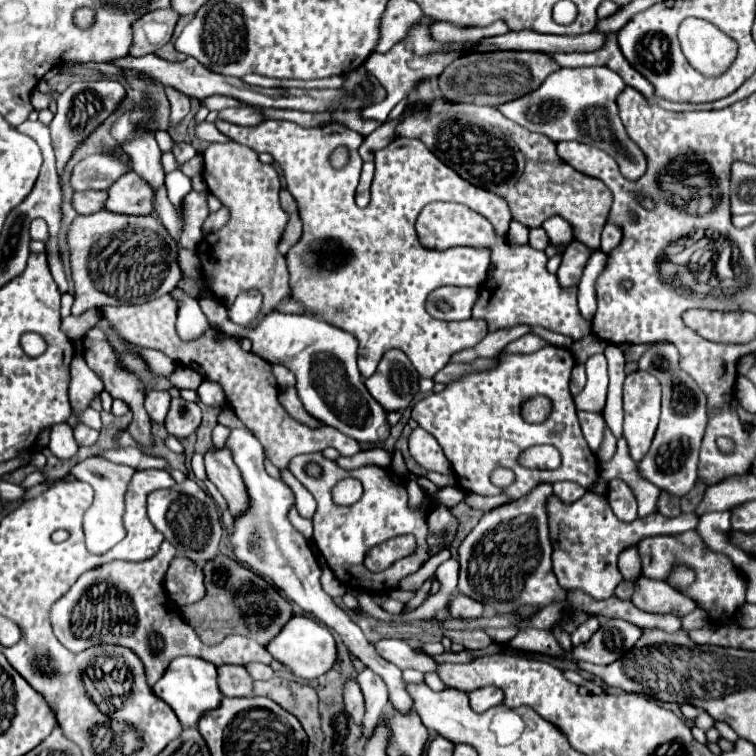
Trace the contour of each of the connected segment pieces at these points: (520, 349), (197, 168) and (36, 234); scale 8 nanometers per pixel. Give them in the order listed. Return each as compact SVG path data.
M529 332L523 338L519 338L519 340L515 340L513 344L509 344L509 346L505 346L503 350L501 350L501 354L529 354L535 352L535 350L539 350L539 348L543 348L543 346L547 346L547 342L543 342L537 334L531 334Z
M197 154L197 156L195 156L191 162L187 162L187 166L181 166L179 170L181 170L183 174L187 174L189 178L193 178L193 176L201 174L201 162L203 162L203 160L201 160L201 156Z
M33 220L30 224L29 231L33 240L47 242L47 224L43 220Z

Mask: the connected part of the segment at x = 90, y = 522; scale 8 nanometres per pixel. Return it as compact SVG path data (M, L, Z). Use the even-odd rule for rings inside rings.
M105 460L105 464L99 464L99 468L83 468L83 476L75 476L77 480L91 484L91 488L95 490L95 500L83 518L83 530L85 530L89 552L103 554L103 552L111 550L123 538L123 534L125 534L123 520L121 520L123 518L123 498L125 498L127 484L129 484L133 472L135 470L129 466L119 466L119 464Z

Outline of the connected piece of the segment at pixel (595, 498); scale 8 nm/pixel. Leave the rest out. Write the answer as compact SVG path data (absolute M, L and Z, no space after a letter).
M585 492L585 496L579 498L573 504L565 504L555 494L551 494L547 498L545 506L547 506L547 518L549 518L549 536L551 536L551 542L553 542L553 554L551 554L551 558L553 558L553 572L555 572L557 580L559 580L559 586L563 590L567 590L567 592L581 590L581 592L593 596L595 600L611 598L615 586L623 580L623 576L617 570L617 556L627 546L637 544L637 542L641 542L647 536L657 536L657 534L673 536L673 534L681 534L685 530L693 530L697 526L697 516L695 514L681 514L679 518L663 518L659 512L653 512L653 514L649 514L645 518L637 518L635 522L627 524L627 522L617 520L615 514L611 512L607 500L603 496L599 496L599 494L595 494L595 492Z

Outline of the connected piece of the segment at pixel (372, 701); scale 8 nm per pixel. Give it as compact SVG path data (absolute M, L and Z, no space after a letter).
M365 668L357 676L357 682L359 682L361 692L365 696L365 716L361 722L361 732L365 738L371 738L375 732L375 726L379 722L379 716L389 706L389 692L387 692L383 678L379 678L379 674L375 674L369 668Z

